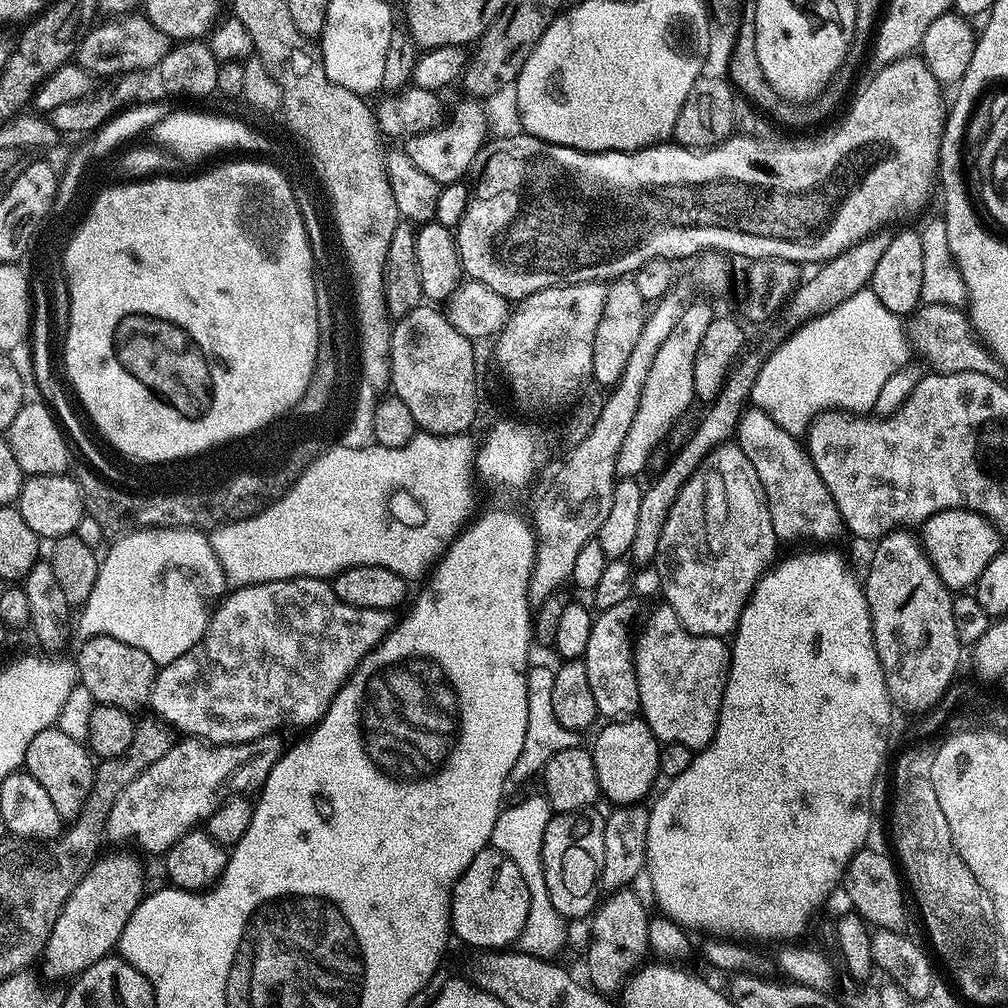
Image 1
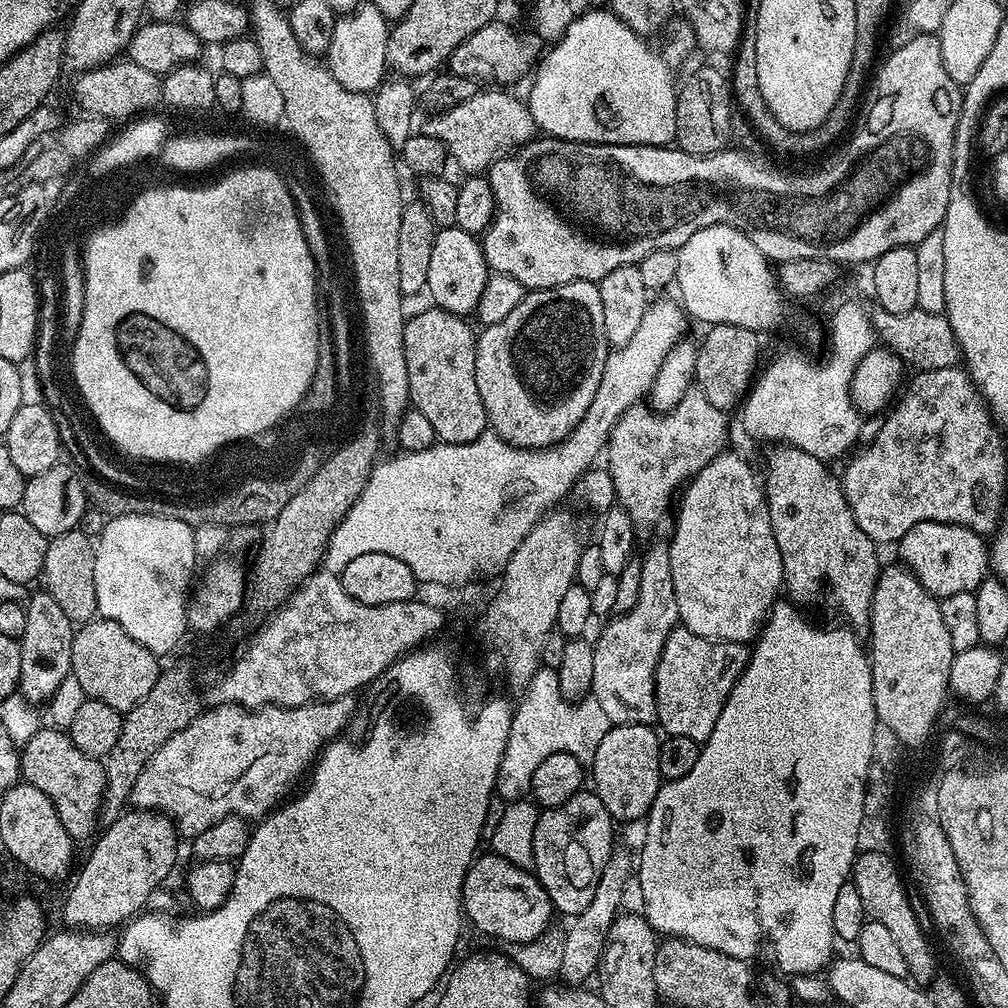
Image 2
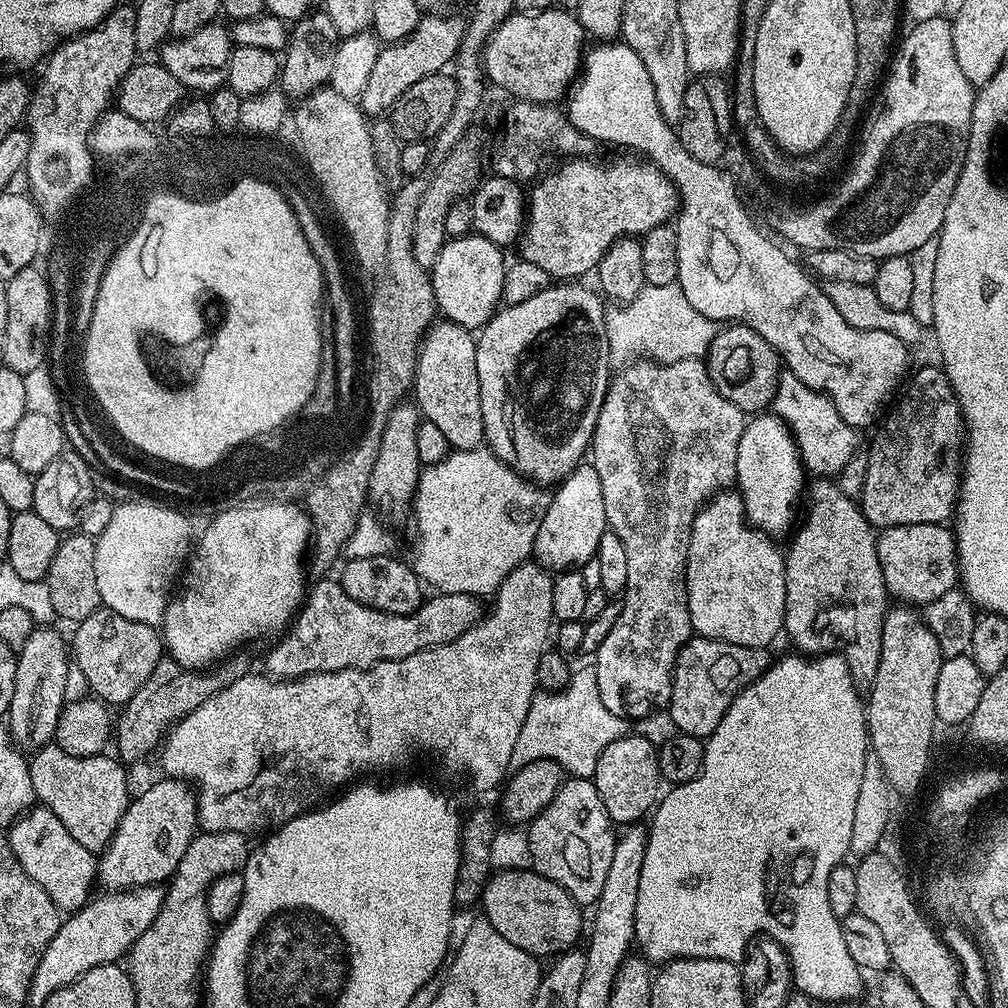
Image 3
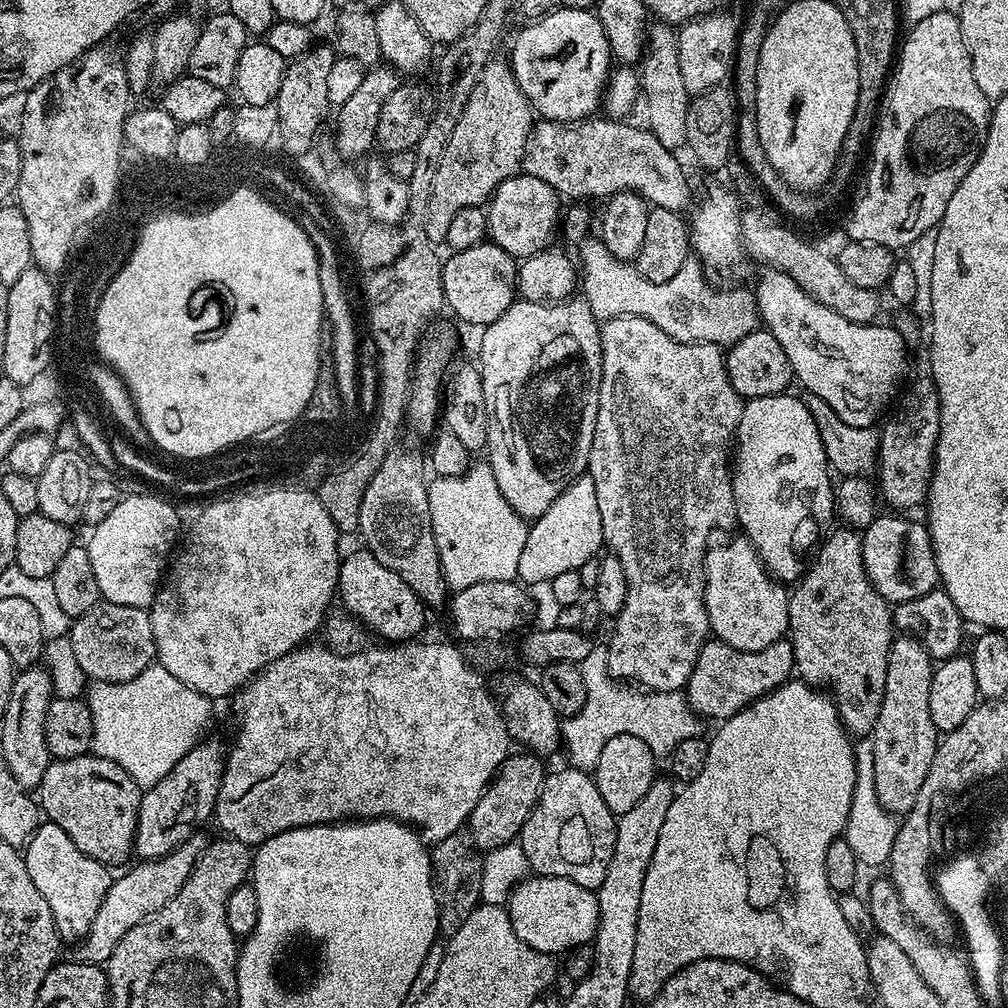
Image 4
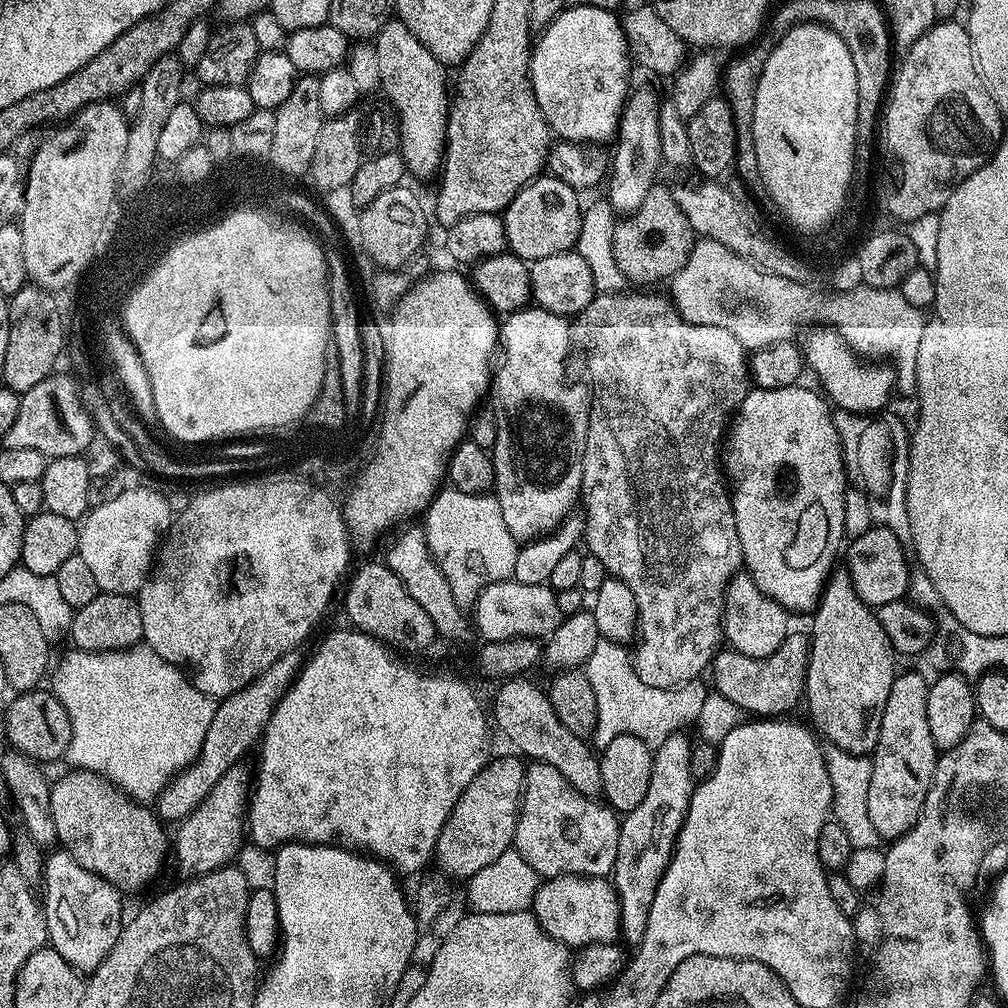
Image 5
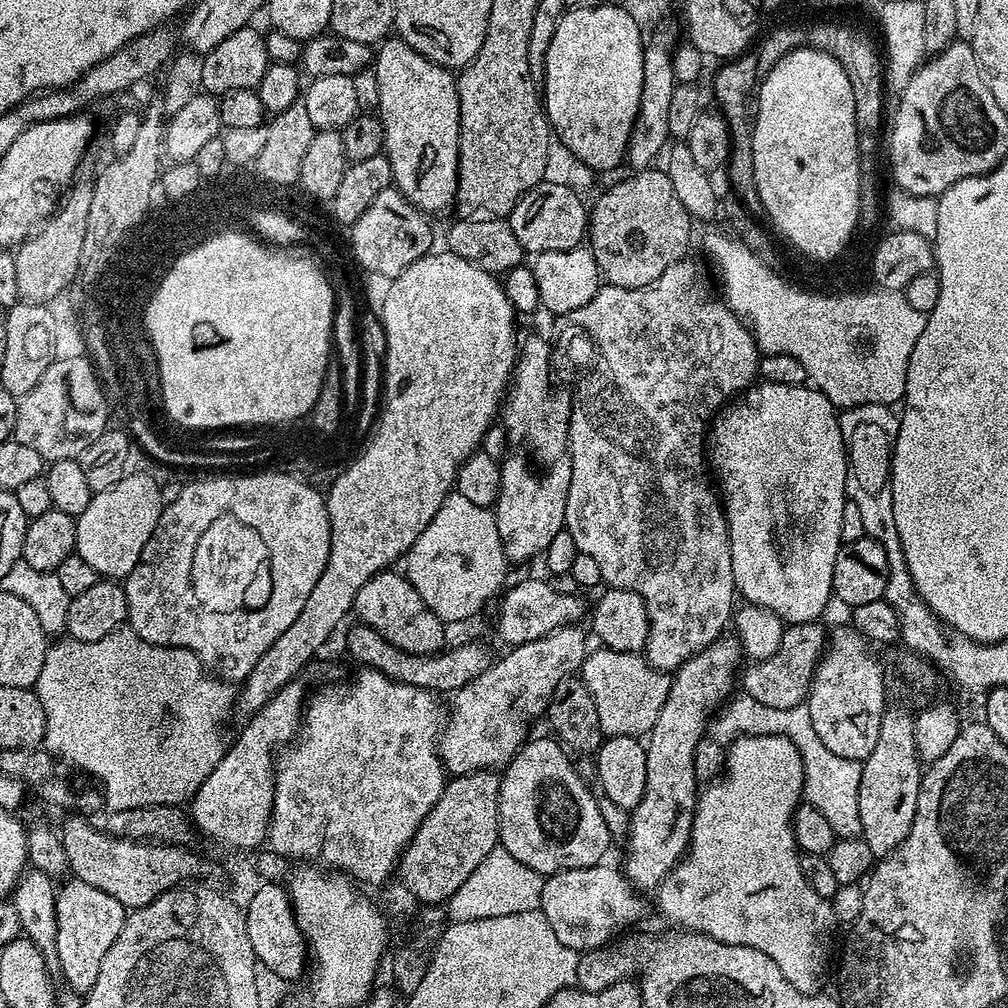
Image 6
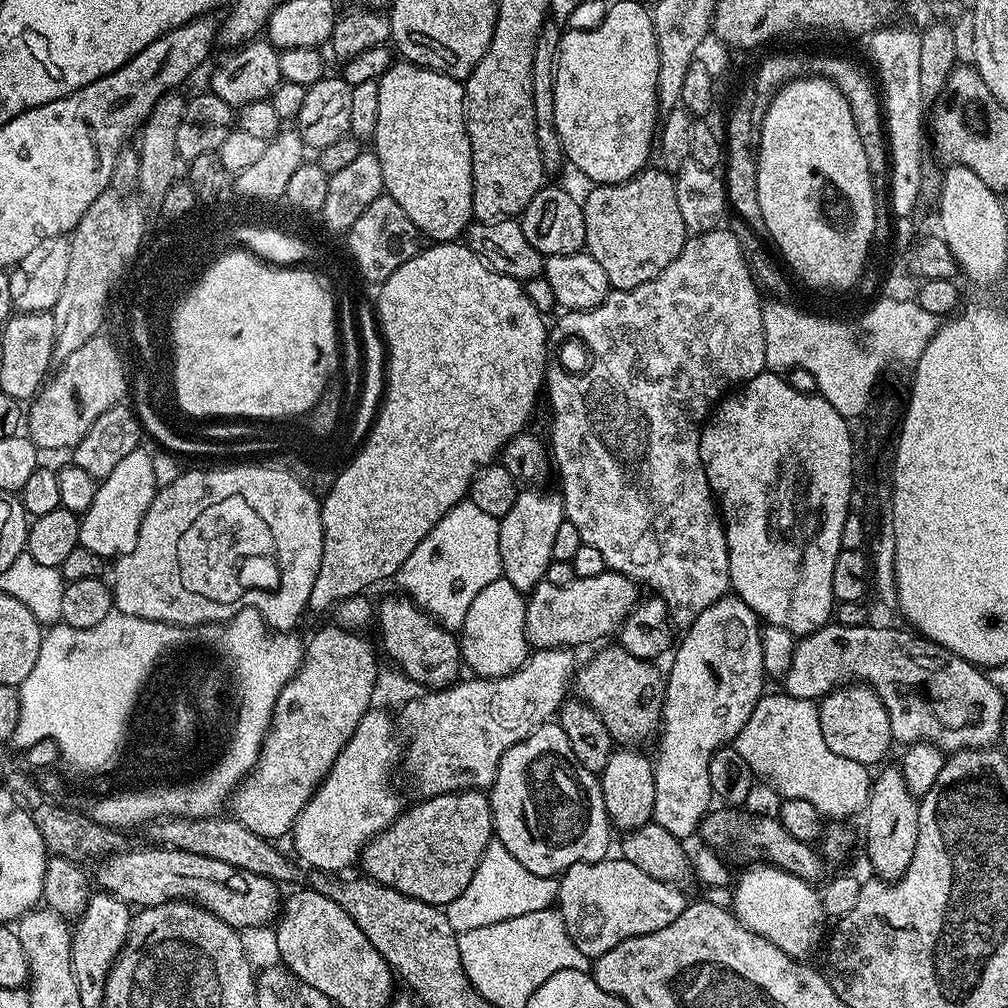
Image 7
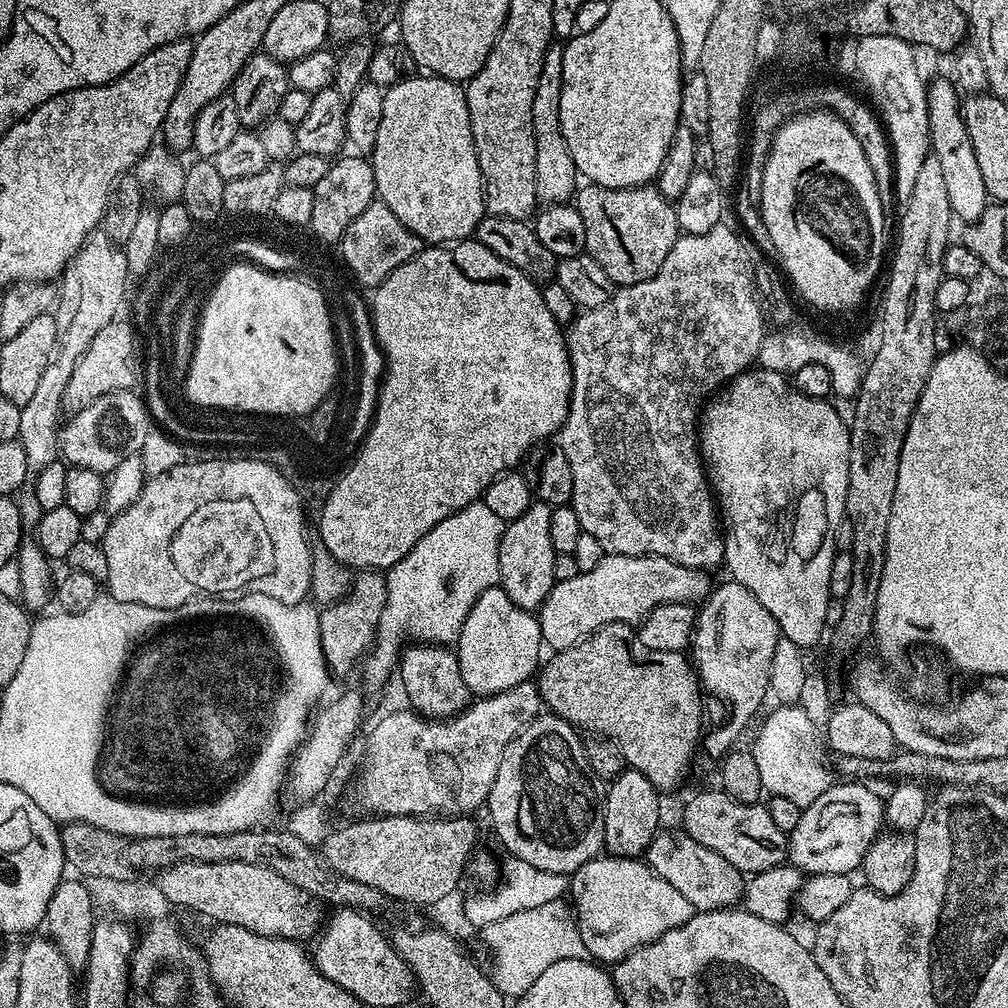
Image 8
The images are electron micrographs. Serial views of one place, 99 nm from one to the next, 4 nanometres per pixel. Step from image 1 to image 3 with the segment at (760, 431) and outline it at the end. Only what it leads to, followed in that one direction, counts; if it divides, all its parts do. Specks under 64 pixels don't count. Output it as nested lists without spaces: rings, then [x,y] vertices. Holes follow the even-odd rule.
[[[816,478],[807,485],[806,500],[809,500],[808,513],[803,513],[802,519],[799,521],[798,527],[791,533],[788,548],[784,552],[784,569],[786,570],[786,610],[784,611],[784,626],[783,631],[788,632],[788,636],[797,644],[799,651],[804,654],[812,654],[825,644],[825,649],[828,650],[842,650],[842,655],[846,666],[850,670],[850,674],[854,678],[854,682],[861,689],[871,689],[874,682],[874,674],[878,674],[878,658],[882,654],[882,626],[884,625],[884,615],[888,612],[890,607],[890,597],[888,594],[888,587],[882,578],[882,566],[878,566],[878,550],[876,549],[876,538],[878,535],[877,529],[872,527],[866,517],[864,517],[864,510],[860,507],[855,499],[852,500],[839,488],[832,478]]]

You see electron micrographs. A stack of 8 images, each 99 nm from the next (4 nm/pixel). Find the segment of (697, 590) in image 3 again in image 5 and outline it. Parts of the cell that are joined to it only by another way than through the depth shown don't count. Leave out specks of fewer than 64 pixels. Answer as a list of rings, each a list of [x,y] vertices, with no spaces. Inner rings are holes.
[[[737,574],[732,577],[728,589],[724,591],[724,623],[722,636],[728,640],[733,649],[750,658],[766,658],[782,646],[787,638],[790,625],[788,625],[790,613],[778,602],[771,600],[766,594],[762,594],[756,588],[756,584],[747,574]]]

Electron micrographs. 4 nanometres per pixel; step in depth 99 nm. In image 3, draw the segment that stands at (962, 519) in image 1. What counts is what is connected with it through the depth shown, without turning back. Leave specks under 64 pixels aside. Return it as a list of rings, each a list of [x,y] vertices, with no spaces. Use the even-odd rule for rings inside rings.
[[[903,524],[885,528],[877,535],[878,566],[882,566],[882,578],[888,587],[889,597],[908,606],[927,606],[946,591],[955,589],[960,575],[956,558],[956,537],[951,527],[944,524]]]

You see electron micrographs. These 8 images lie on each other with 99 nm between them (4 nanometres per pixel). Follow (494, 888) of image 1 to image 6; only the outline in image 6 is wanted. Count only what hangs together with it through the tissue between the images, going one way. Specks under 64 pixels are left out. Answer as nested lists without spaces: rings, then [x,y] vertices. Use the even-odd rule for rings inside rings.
[[[601,862],[589,868],[567,868],[551,873],[542,886],[539,911],[544,913],[546,922],[550,922],[554,934],[558,934],[562,946],[570,946],[575,952],[583,954],[591,948],[600,948],[609,943],[613,937],[627,929],[624,928],[627,924],[634,923],[643,914],[644,904],[640,901],[640,896],[641,893],[632,887],[619,867],[611,868],[608,862]]]

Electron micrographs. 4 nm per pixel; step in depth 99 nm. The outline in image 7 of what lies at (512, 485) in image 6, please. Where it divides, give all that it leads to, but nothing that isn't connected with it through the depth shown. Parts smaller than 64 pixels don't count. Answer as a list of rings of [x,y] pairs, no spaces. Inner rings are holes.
[[[520,490],[516,493],[514,506],[499,517],[498,550],[500,551],[500,570],[510,585],[523,594],[531,593],[542,583],[546,570],[553,562],[554,537],[564,515],[564,497],[559,491]]]

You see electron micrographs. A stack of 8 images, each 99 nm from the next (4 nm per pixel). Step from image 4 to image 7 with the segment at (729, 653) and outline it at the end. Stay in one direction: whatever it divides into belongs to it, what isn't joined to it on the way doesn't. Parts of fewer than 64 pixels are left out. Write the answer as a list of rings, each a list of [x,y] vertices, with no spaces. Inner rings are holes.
[[[829,622],[810,635],[799,637],[790,666],[782,677],[783,691],[794,698],[816,702],[832,689],[845,684],[856,681],[867,684],[878,694],[882,706],[886,706],[893,741],[900,746],[923,742],[951,754],[959,752],[961,748],[986,748],[999,741],[1002,718],[1006,714],[1006,697],[1000,693],[998,686],[994,686],[987,671],[915,631],[875,628],[872,624],[842,625]]]

